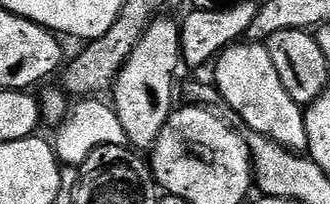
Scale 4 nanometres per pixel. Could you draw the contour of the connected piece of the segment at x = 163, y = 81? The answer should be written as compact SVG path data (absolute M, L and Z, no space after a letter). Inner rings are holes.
M154 18L135 46L111 89L111 105L122 123L125 139L134 149L152 149L167 118L175 111L177 67L182 67L181 25L175 19ZM173 83L174 88L173 88Z

